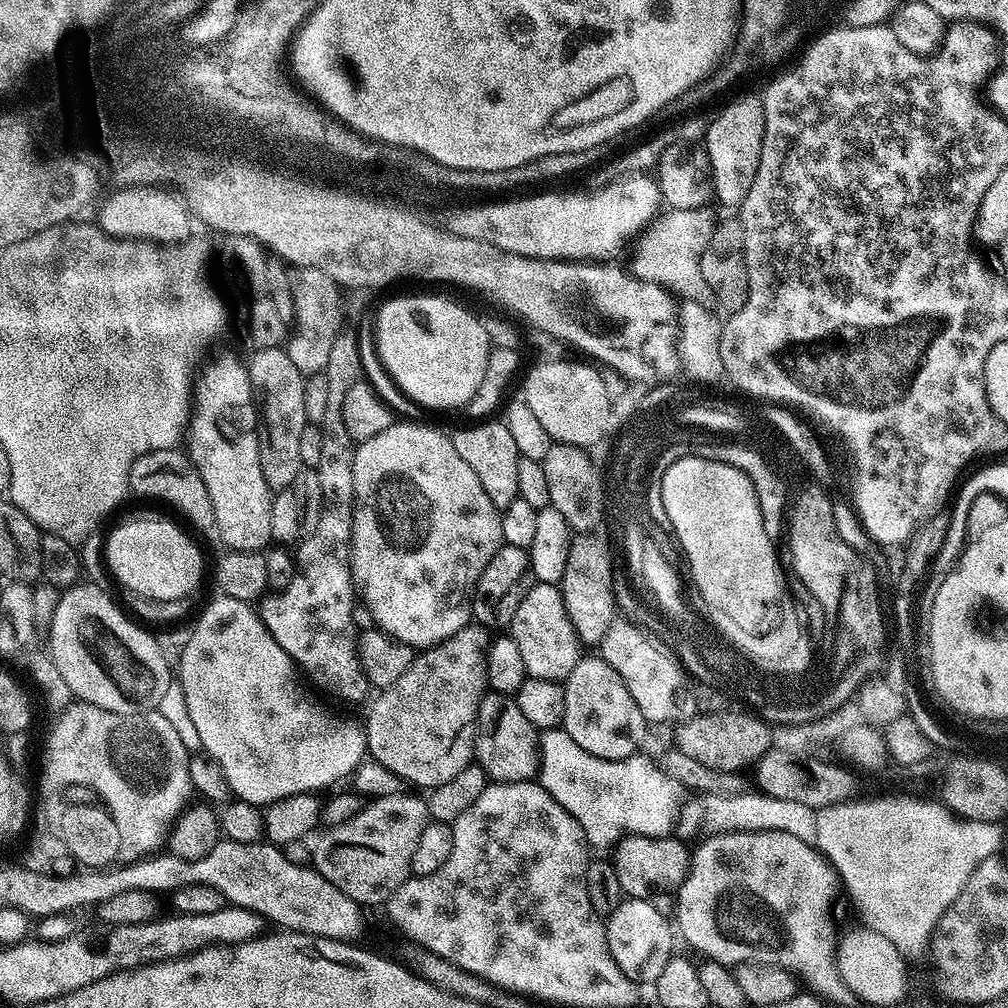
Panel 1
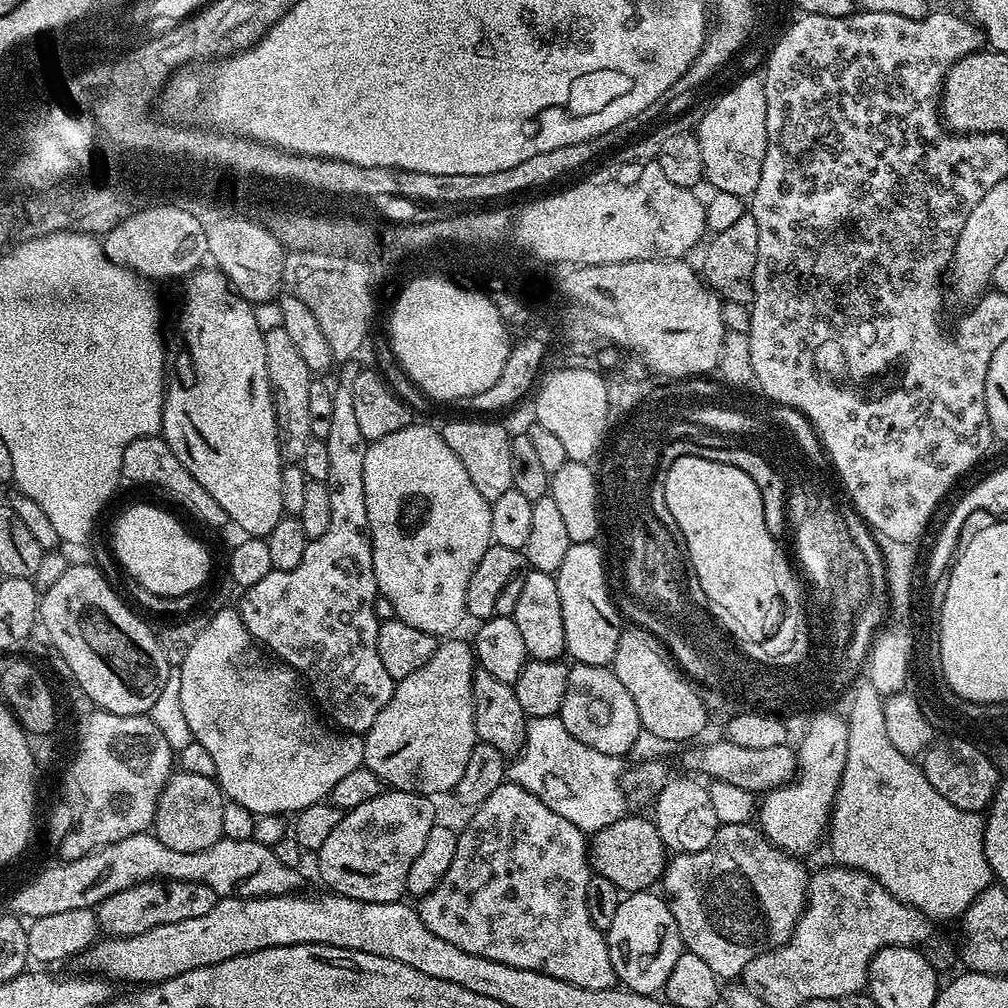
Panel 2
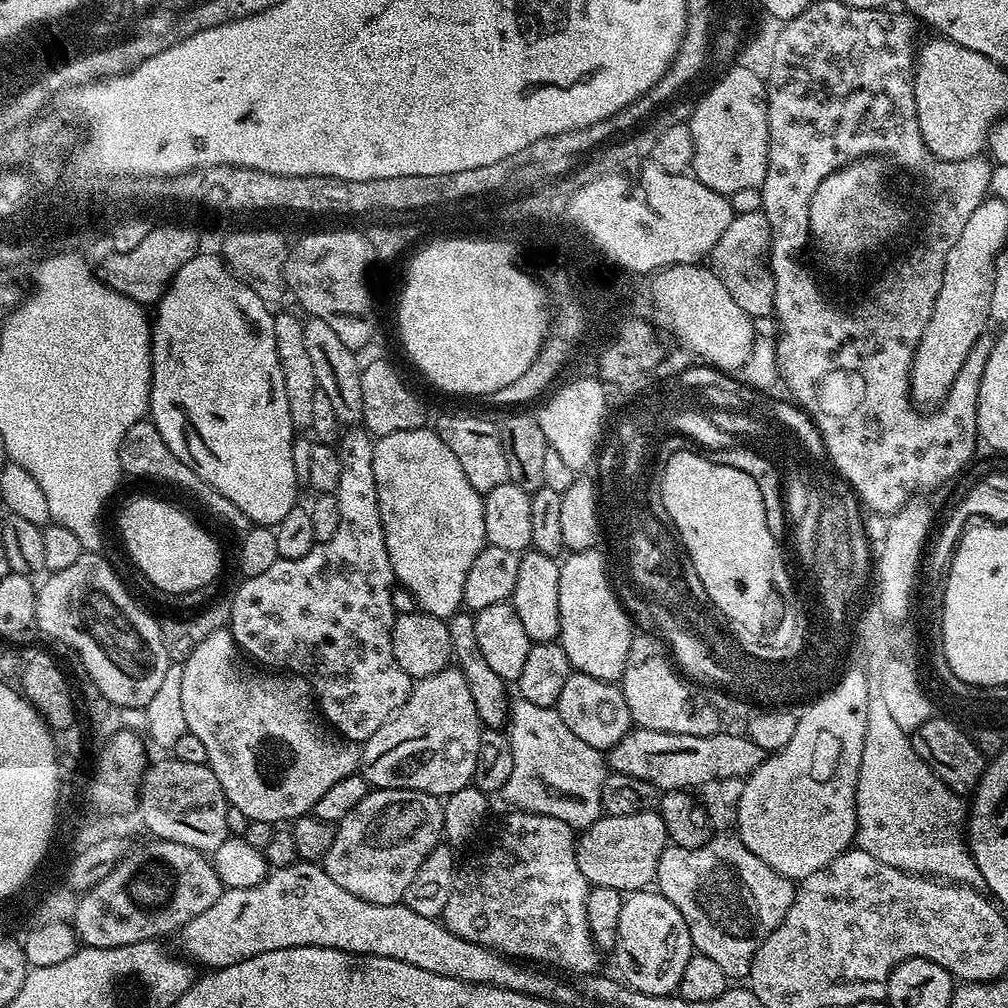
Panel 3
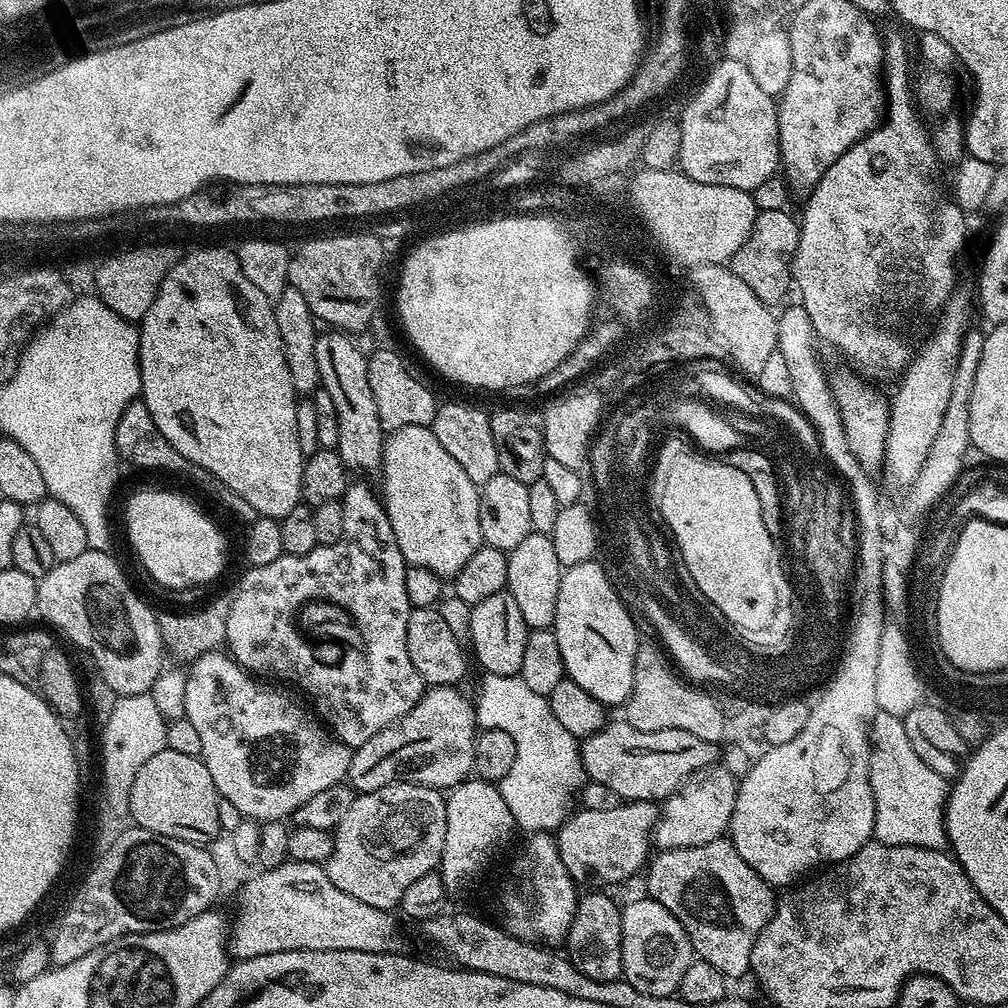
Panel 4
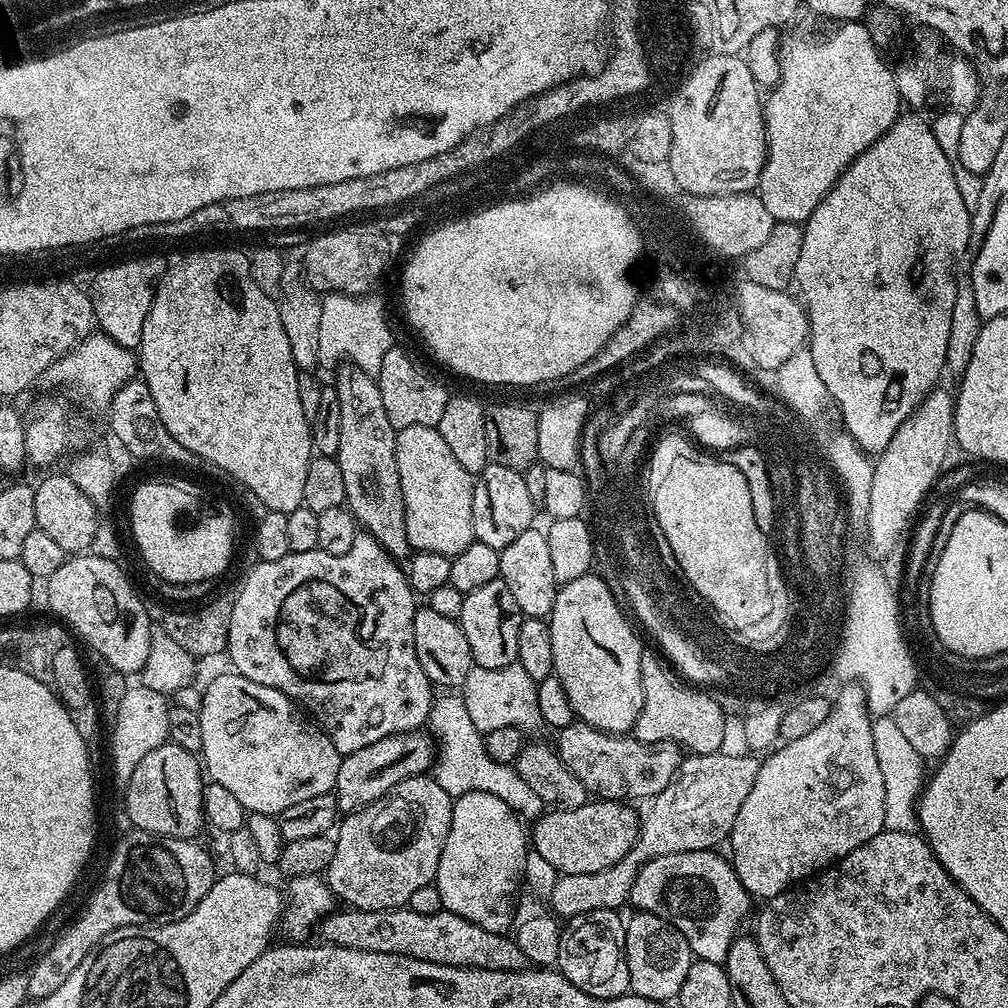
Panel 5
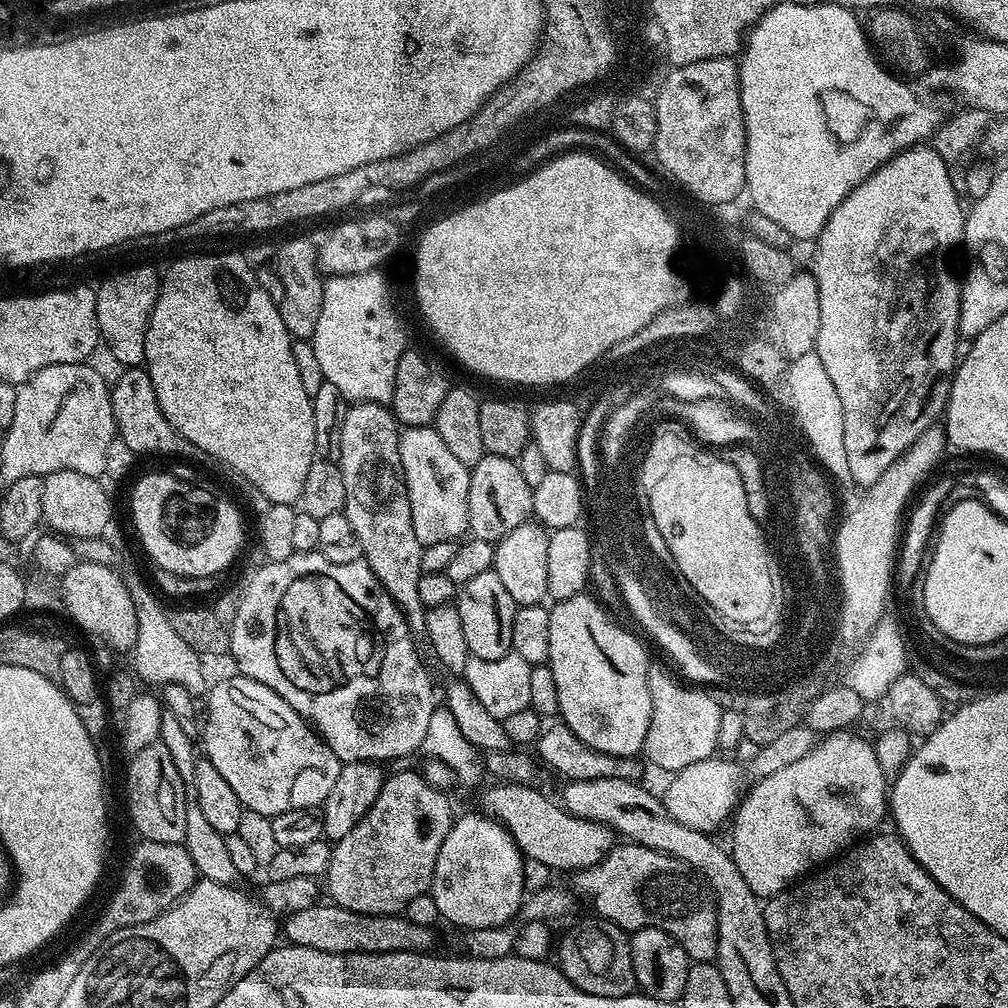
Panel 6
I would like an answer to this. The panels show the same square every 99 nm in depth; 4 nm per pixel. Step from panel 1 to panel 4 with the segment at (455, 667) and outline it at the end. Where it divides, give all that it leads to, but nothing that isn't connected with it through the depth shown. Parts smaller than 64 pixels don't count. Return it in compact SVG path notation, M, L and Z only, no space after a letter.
M432 686L425 691L423 698L416 703L414 710L407 712L398 722L386 726L370 742L362 742L362 746L354 749L350 770L346 780L357 793L373 792L382 786L391 784L421 784L427 788L451 790L457 784L473 775L474 746L478 735L476 710L471 699L468 700L456 686Z

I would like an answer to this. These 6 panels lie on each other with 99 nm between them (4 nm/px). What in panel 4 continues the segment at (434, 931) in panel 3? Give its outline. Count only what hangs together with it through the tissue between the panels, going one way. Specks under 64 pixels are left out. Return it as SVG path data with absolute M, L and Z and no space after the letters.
M288 860L282 866L277 868L266 868L257 871L257 876L252 876L240 888L240 897L237 898L236 904L240 907L240 913L233 919L230 924L230 952L236 960L249 960L258 958L262 954L278 954L279 952L289 952L290 950L362 950L363 952L400 952L400 928L396 925L396 920L392 917L391 911L374 906L366 906L366 902L358 902L358 898L350 898L350 894L345 894L343 890L338 890L334 882L330 882L327 871L319 864L310 862L298 862L297 860Z

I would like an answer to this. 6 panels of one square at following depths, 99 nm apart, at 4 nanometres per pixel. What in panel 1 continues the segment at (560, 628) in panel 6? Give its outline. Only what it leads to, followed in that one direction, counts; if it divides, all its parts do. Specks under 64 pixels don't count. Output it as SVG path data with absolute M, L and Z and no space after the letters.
M580 534L570 546L570 558L566 562L566 574L562 581L564 605L570 622L581 645L599 645L606 634L610 622L618 612L618 605L613 599L614 565L609 549L603 539L595 540L595 535Z

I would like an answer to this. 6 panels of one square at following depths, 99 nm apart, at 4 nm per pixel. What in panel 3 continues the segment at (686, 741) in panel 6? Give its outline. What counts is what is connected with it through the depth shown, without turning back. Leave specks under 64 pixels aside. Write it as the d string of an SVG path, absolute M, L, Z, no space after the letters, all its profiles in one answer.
M648 632L641 636L640 633L633 635L630 650L626 654L626 670L618 681L632 715L633 725L666 734L709 736L721 731L719 716L707 695L691 688L692 684L678 671L664 640Z

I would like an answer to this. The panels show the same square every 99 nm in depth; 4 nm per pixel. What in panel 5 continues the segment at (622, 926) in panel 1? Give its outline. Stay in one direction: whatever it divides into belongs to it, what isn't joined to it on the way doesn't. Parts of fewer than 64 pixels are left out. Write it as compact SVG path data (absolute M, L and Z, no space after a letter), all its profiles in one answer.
M637 911L636 916L628 916L626 930L626 962L630 970L630 989L635 995L647 1000L661 1002L675 1001L678 990L682 990L682 982L686 978L686 970L690 970L694 959L686 938L673 924L667 924L649 912Z

